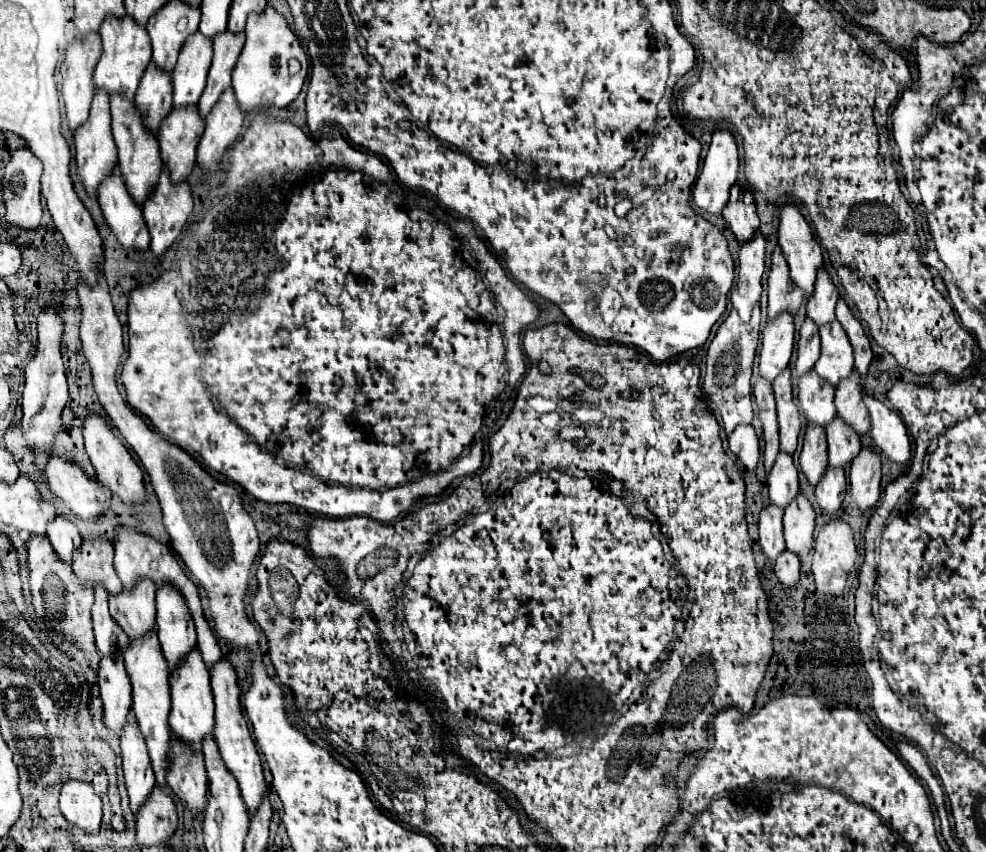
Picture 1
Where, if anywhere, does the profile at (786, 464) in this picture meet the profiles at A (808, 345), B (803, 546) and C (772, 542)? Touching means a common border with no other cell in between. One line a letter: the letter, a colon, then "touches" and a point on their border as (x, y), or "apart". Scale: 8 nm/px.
A: apart
B: touches (792, 500)
C: touches (776, 504)

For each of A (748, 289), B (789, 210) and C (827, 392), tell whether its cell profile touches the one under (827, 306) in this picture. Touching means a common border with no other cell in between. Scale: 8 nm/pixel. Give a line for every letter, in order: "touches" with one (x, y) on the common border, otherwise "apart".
A: apart
B: touches (814, 282)
C: apart

